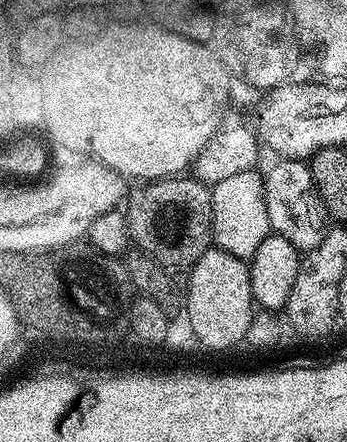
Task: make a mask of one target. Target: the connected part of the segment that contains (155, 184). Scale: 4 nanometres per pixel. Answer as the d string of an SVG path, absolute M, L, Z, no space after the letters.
M174 176L146 181L137 191L130 193L127 198L129 210L129 237L135 243L136 249L144 247L152 250L157 257L169 262L191 262L201 254L207 241L213 241L213 191L206 183L198 182L193 176Z

